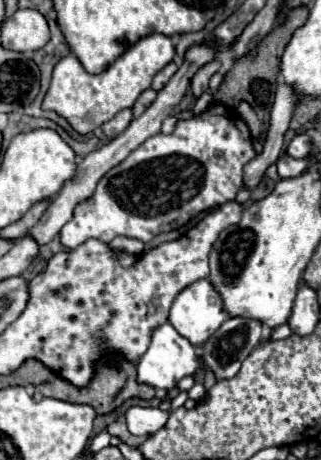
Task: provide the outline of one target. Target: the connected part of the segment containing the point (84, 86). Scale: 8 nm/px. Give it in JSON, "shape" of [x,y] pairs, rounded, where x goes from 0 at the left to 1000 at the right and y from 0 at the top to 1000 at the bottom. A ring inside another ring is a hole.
{"shape":[[[470,72],[433,85],[433,93],[408,98],[383,120],[371,120],[371,128],[358,128],[333,154],[308,163],[271,159],[234,120],[209,120],[165,150],[165,172],[134,215],[134,237],[159,237],[202,254],[252,293],[283,289],[377,237],[414,233],[421,215],[470,189],[477,163],[533,137],[539,120],[545,102],[533,93],[533,80],[495,72]]]}

